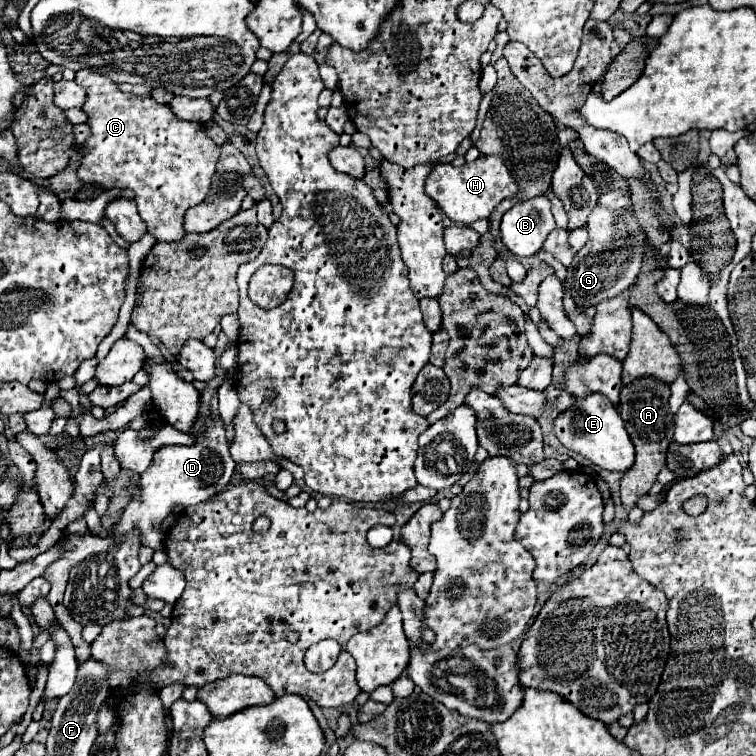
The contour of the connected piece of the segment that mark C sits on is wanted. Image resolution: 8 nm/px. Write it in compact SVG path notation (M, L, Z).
M79 69L75 81L85 87L87 101L83 111L87 113L87 125L91 129L87 141L79 147L83 155L77 169L77 177L83 183L97 185L101 189L133 189L135 205L141 219L147 223L147 231L157 237L157 241L179 241L185 235L183 217L185 211L201 203L209 191L211 177L215 173L215 163L221 155L221 147L207 135L205 125L183 121L173 115L169 105L161 105L151 95L139 97L133 93L123 93L117 83L109 77L93 73L89 69Z

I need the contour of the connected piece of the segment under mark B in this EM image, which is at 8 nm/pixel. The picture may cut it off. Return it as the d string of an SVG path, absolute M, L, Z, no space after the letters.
M543 195L513 205L501 221L503 243L519 259L535 255L553 229L555 219L551 203Z

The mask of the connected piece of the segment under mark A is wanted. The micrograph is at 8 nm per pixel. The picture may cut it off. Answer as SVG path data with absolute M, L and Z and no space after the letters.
M641 377L621 391L621 405L619 413L625 421L627 433L635 445L635 465L629 473L621 479L621 503L625 511L631 511L639 497L647 495L657 481L659 471L665 467L665 455L669 449L669 443L673 441L673 413L669 411L669 385L653 379L653 377Z

